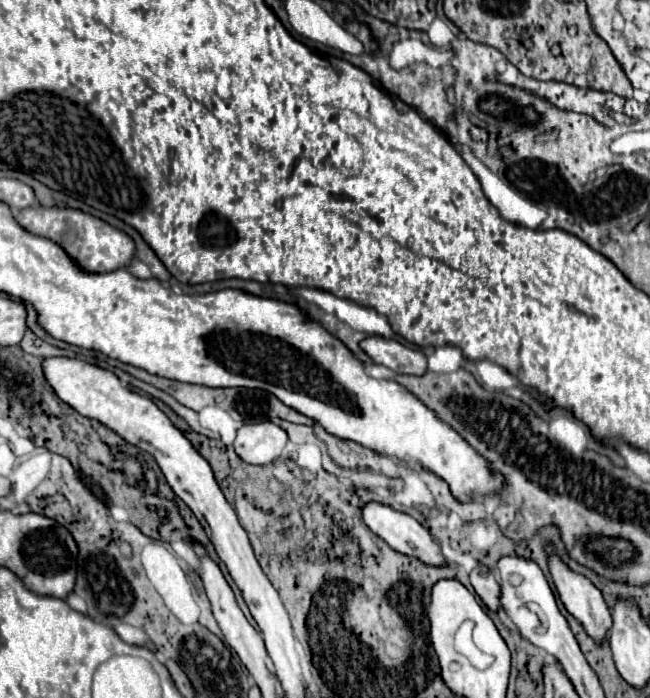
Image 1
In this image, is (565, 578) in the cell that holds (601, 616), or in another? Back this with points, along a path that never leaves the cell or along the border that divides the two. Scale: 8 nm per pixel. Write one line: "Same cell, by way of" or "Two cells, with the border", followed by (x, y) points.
Same cell, by way of (592, 599)

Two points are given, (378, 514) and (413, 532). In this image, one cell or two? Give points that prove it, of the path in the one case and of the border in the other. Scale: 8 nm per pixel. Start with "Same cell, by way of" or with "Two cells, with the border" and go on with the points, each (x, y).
Same cell, by way of (396, 522)

